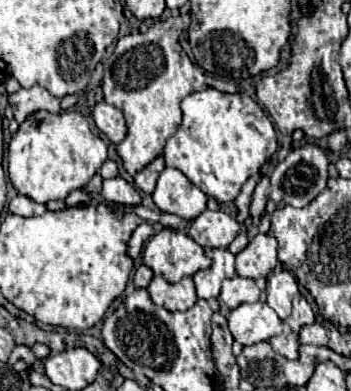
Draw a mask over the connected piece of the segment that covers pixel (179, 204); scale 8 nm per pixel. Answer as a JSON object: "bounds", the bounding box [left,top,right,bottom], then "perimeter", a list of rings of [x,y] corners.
{"bounds":[153,168,207,220],"perimeter":[[[165,168],[159,174],[153,202],[169,214],[177,214],[185,220],[197,218],[207,208],[207,196],[193,186],[177,168]]]}

